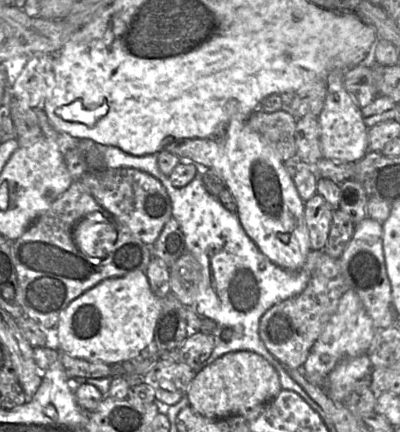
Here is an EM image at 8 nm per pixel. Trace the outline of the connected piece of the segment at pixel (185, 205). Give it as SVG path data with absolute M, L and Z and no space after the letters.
M102 144L97 145L97 154L97 156L92 157L94 163L89 163L86 155L78 149L64 152L67 168L74 181L81 180L82 175L90 169L129 167L144 171L157 178L166 188L170 196L172 202L172 215L180 224L185 238L186 250L194 255L201 268L201 278L197 292L197 310L200 314L213 319L221 330L227 328L233 330L233 336L228 341L222 340L219 336L215 337L217 344L202 368L206 367L212 360L230 352L251 351L257 353L264 357L276 369L280 377L282 389L292 390L298 393L316 412L323 411L321 407L312 400L304 388L289 375L284 365L266 348L259 336L259 322L263 314L275 304L293 298L303 292L317 266L322 250L311 250L301 269L284 269L273 263L247 235L236 212L227 210L218 198L211 196L207 192L202 180L203 169L206 166L197 166L197 174L194 179L188 185L178 188L173 186L169 176L160 171L157 154L132 155L124 152L118 147Z

